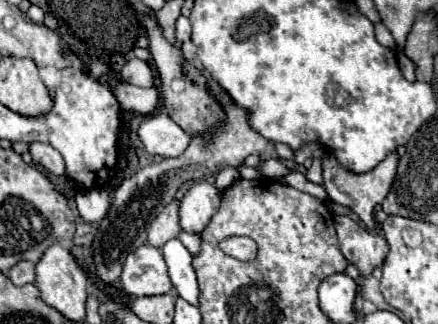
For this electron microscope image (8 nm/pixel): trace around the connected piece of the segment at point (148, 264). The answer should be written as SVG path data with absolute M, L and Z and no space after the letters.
M142 245L126 257L120 281L124 293L130 297L152 297L172 291L162 251L150 245Z

